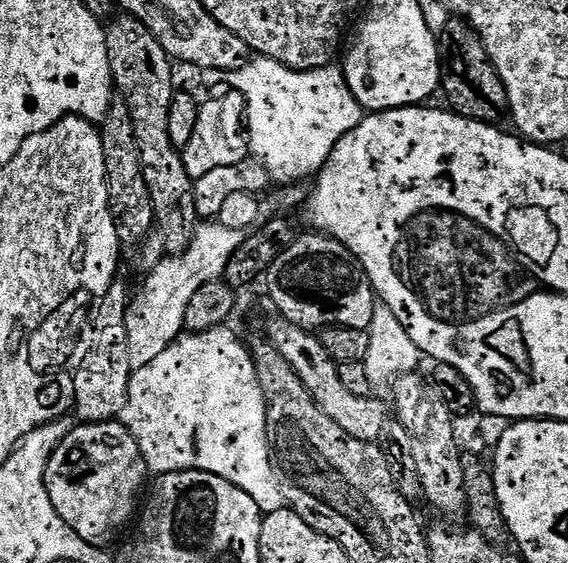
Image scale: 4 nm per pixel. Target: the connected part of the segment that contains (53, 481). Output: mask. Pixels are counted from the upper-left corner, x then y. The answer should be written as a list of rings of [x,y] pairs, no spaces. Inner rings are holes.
[[[81,423],[69,432],[66,439],[54,450],[48,460],[46,483],[50,500],[60,519],[86,544],[108,546],[112,540],[111,532],[116,532],[128,519],[134,516],[134,502],[141,495],[140,483],[146,473],[146,461],[140,450],[140,443],[123,423]]]

